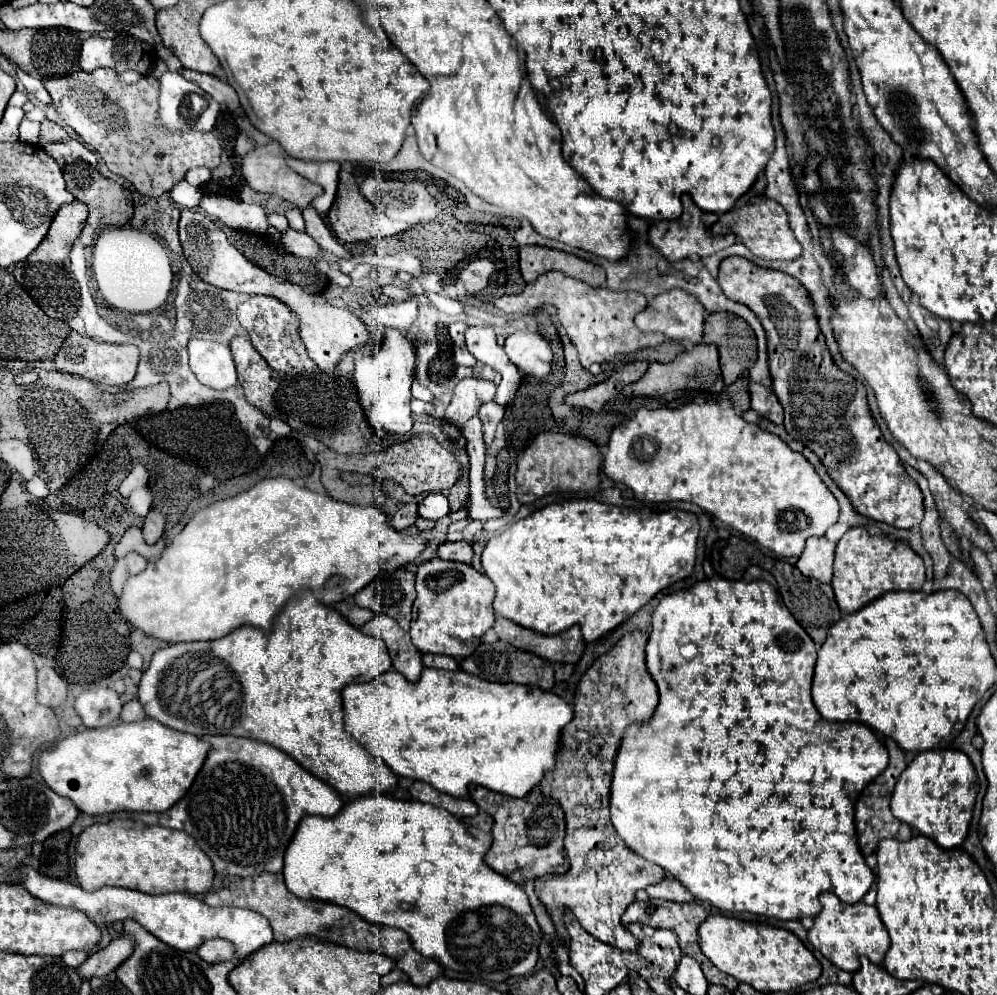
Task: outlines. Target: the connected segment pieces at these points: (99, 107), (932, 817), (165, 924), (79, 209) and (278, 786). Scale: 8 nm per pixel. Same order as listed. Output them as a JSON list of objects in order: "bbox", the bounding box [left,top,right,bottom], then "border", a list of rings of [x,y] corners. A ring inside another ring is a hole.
[{"bbox":[43,68,221,196],"border":[[[101,68],[89,74],[81,70],[65,78],[45,80],[43,84],[53,98],[53,108],[65,124],[101,154],[113,174],[127,178],[137,192],[145,196],[161,196],[169,192],[191,168],[205,166],[213,170],[219,166],[221,146],[211,132],[165,136],[155,128],[159,80],[153,76],[143,76],[139,82],[123,88],[113,70]]]},{"bbox":[891,748,979,848],"border":[[[955,748],[927,750],[919,752],[899,776],[891,796],[891,812],[921,834],[931,836],[941,848],[959,848],[969,830],[977,792],[979,780],[965,752]]]},{"bbox":[7,864,273,960],"border":[[[21,864],[13,876],[7,876],[7,882],[21,884],[27,892],[31,892],[31,896],[47,904],[71,906],[75,910],[81,910],[95,924],[135,918],[155,938],[183,952],[199,948],[199,944],[203,944],[209,938],[225,938],[235,946],[235,958],[245,960],[251,954],[255,954],[259,948],[273,942],[271,924],[259,912],[243,910],[243,908],[211,908],[203,904],[203,900],[189,894],[155,894],[153,896],[139,890],[127,890],[127,888],[115,888],[115,886],[105,886],[105,888],[87,892],[79,884],[73,884],[69,880],[43,876],[41,872],[37,872],[33,866],[27,866],[27,864]]]},{"bbox":[13,200,87,320],"border":[[[75,200],[71,204],[65,204],[55,214],[55,220],[51,222],[51,228],[49,228],[47,238],[43,240],[43,244],[27,260],[15,264],[13,274],[15,274],[17,282],[29,292],[29,296],[39,304],[39,308],[51,318],[69,320],[69,318],[73,318],[77,314],[77,308],[79,308],[79,284],[77,284],[73,272],[71,272],[69,252],[71,252],[73,242],[81,234],[81,228],[85,226],[83,224],[85,220],[87,220],[87,206],[83,202]]]},{"bbox":[161,736,343,878],"border":[[[203,736],[203,740],[211,744],[209,756],[201,772],[197,774],[193,786],[187,790],[187,794],[161,816],[161,824],[191,834],[201,846],[201,850],[213,862],[217,874],[243,878],[259,872],[281,872],[283,854],[301,818],[303,816],[333,818],[335,814],[339,814],[343,806],[339,794],[329,784],[325,784],[323,780],[301,768],[283,750],[237,736]]]}]

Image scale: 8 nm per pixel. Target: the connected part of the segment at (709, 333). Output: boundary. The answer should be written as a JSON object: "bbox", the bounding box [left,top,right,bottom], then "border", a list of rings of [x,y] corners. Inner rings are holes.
{"bbox":[703,312,757,384],"border":[[[711,312],[705,318],[703,340],[719,348],[725,384],[733,384],[743,370],[757,362],[757,338],[751,326],[735,314]]]}

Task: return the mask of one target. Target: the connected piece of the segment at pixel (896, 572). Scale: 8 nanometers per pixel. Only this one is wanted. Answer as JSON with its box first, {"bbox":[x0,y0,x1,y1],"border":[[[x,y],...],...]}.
{"bbox":[831,528,923,612],"border":[[[851,528],[843,534],[843,538],[837,544],[831,586],[835,590],[837,604],[843,612],[855,612],[891,590],[921,590],[923,582],[923,560],[905,542],[893,542],[883,534],[871,536],[867,528]]]}

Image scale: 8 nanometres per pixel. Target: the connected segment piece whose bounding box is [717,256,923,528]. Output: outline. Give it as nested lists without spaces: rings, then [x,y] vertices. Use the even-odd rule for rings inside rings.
[[[729,256],[721,260],[717,282],[727,298],[749,306],[761,320],[767,332],[769,344],[769,370],[773,378],[773,392],[777,394],[783,410],[785,410],[785,430],[795,438],[809,446],[827,466],[833,480],[843,486],[843,492],[853,502],[855,510],[867,518],[885,522],[895,528],[915,528],[923,520],[923,494],[919,486],[907,476],[901,466],[897,452],[883,440],[877,424],[871,418],[865,398],[865,386],[855,382],[853,376],[841,372],[825,346],[823,334],[817,328],[815,310],[807,300],[807,290],[791,276],[761,268],[741,256]]]

